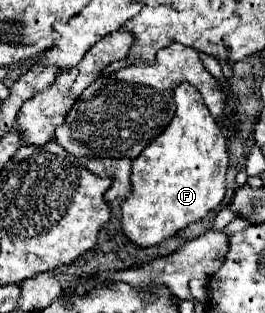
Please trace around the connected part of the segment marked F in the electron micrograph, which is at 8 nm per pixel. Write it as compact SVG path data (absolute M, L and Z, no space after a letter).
M180 84L174 90L176 114L170 126L146 150L132 160L130 200L122 202L120 228L136 246L158 246L178 230L202 220L224 198L224 176L228 170L226 138L210 116L196 88Z

